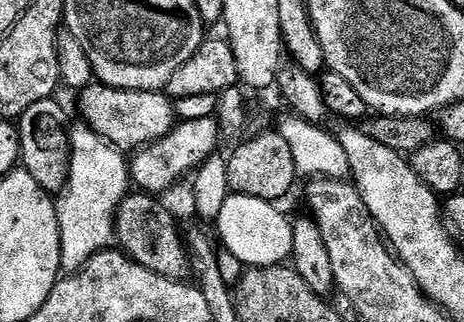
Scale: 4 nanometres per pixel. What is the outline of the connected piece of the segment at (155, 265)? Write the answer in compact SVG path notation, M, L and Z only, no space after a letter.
M145 192L127 193L125 200L118 205L114 220L116 242L129 258L150 272L183 281L191 269L189 253L173 216L157 202L153 195Z

